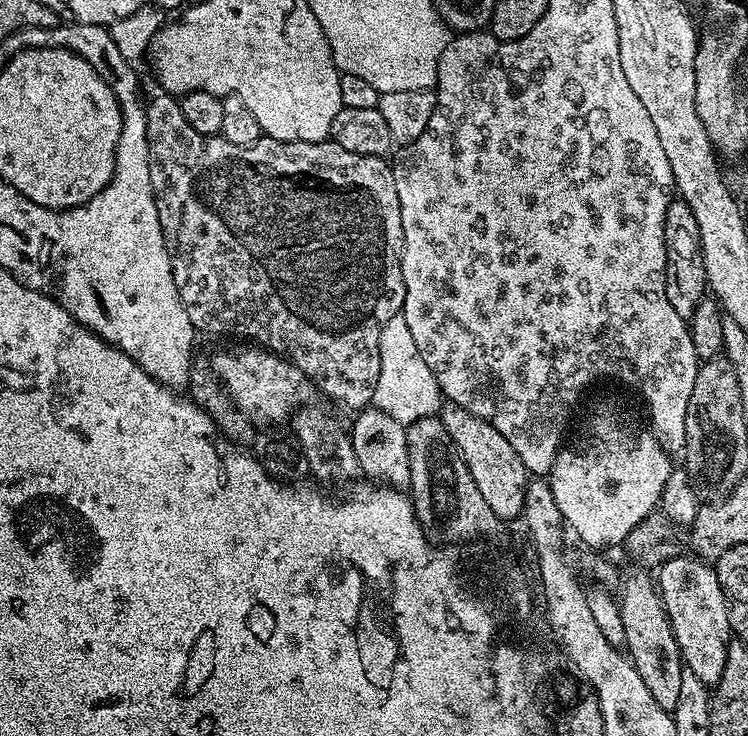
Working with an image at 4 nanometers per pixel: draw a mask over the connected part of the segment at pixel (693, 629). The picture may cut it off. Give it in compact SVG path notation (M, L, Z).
M678 555L659 568L656 574L657 587L685 669L698 677L705 687L712 688L721 680L726 650L732 636L728 611L715 569L697 557L687 556Z

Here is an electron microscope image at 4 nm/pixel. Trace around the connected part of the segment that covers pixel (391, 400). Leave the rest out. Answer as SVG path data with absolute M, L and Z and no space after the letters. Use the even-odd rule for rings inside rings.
M402 314L390 318L390 322L382 326L378 386L372 395L372 404L405 426L441 411L442 393L434 378L434 370L426 366L426 358L422 358Z

